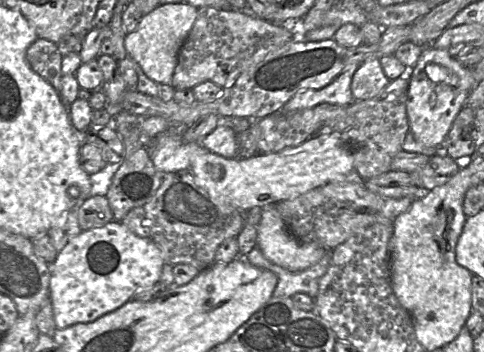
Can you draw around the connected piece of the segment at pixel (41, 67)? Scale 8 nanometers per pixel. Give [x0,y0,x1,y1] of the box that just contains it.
[26,38,63,92]

